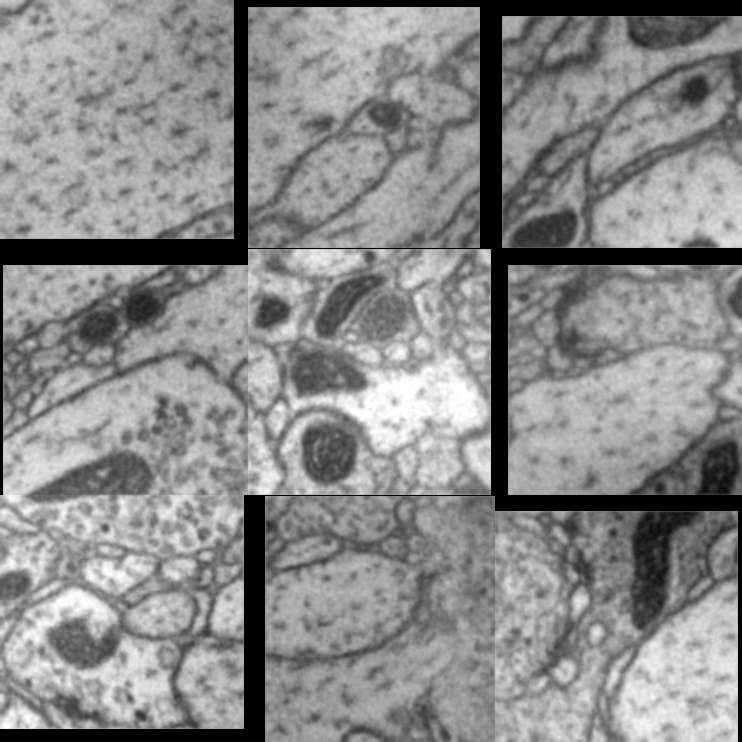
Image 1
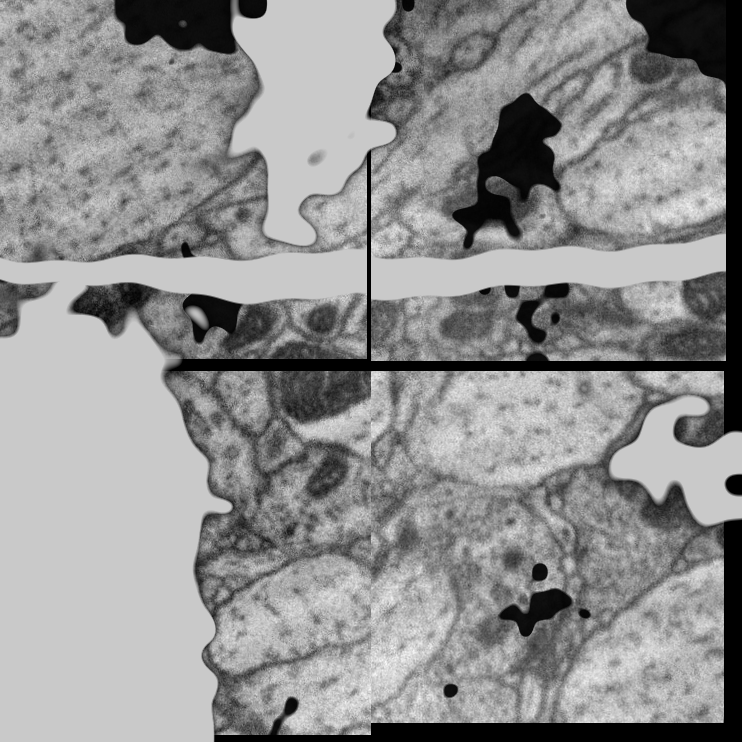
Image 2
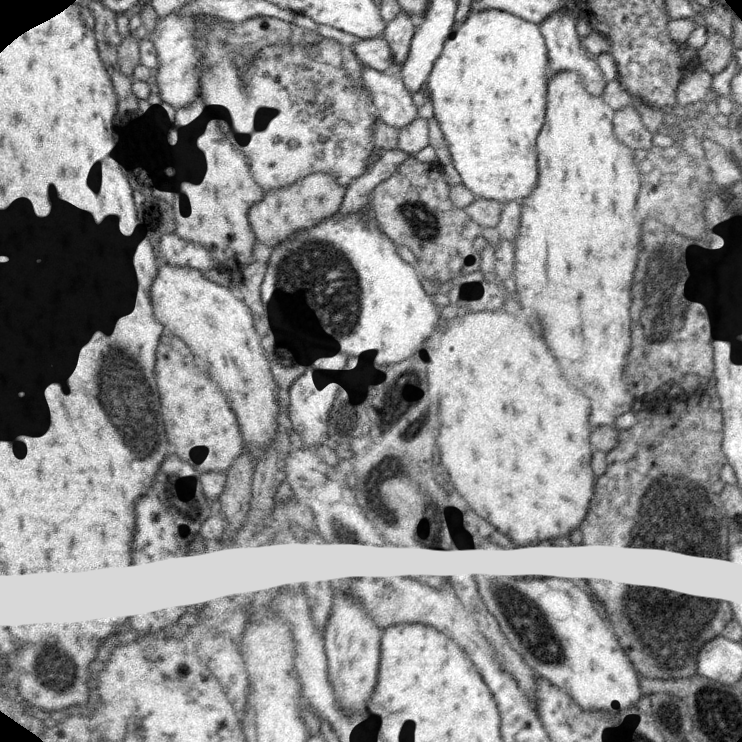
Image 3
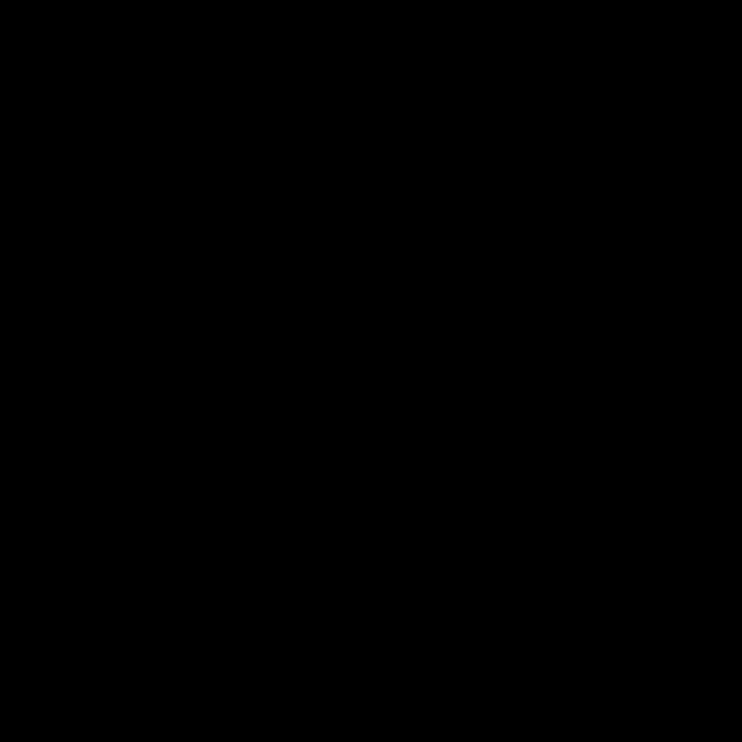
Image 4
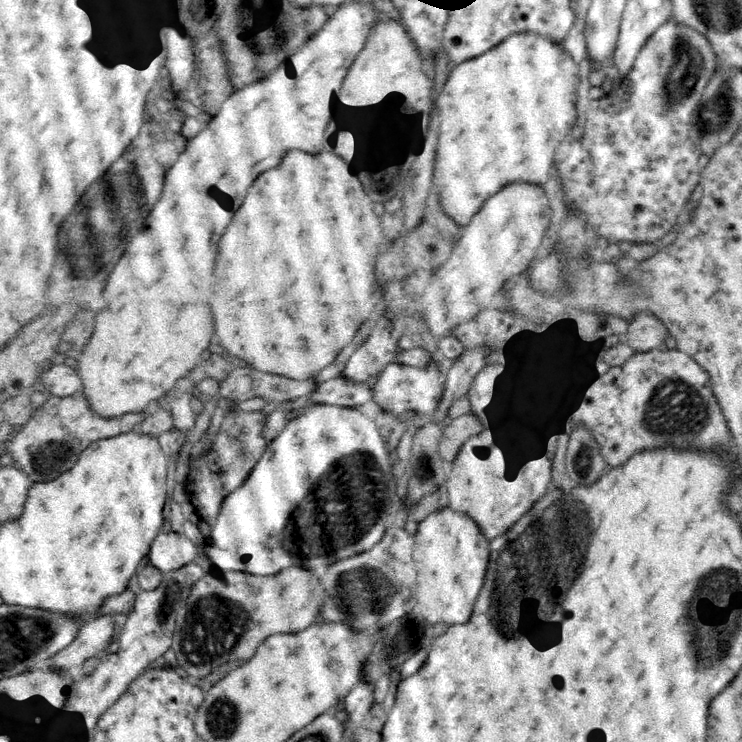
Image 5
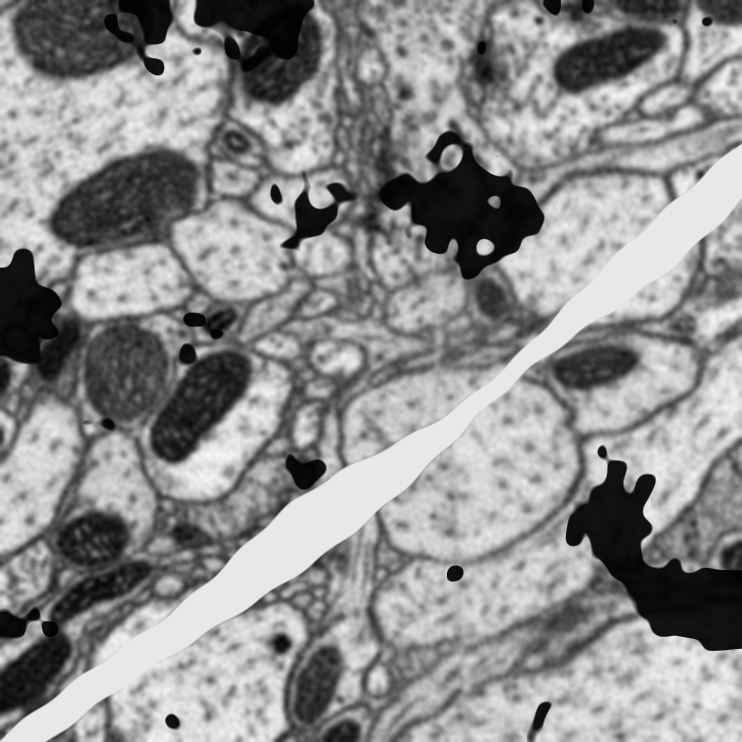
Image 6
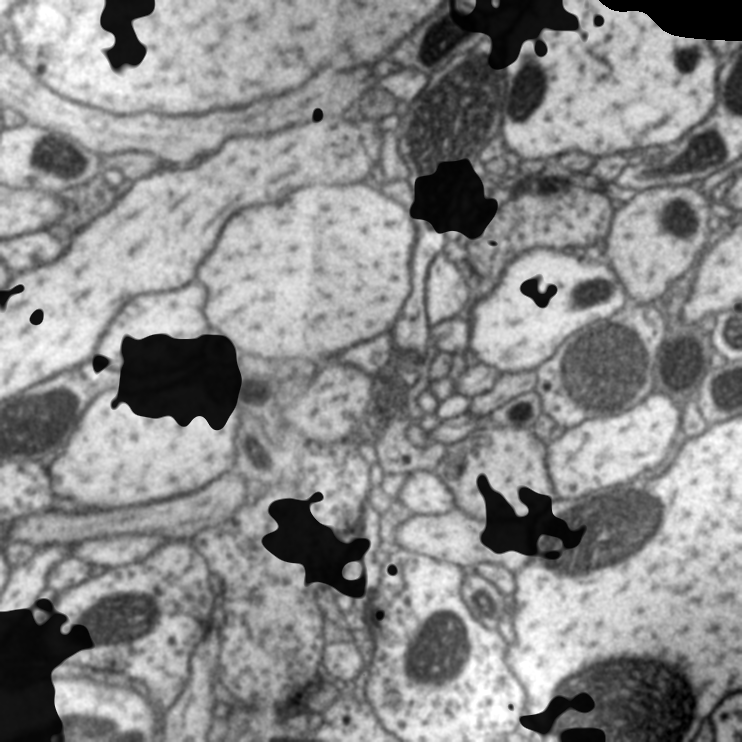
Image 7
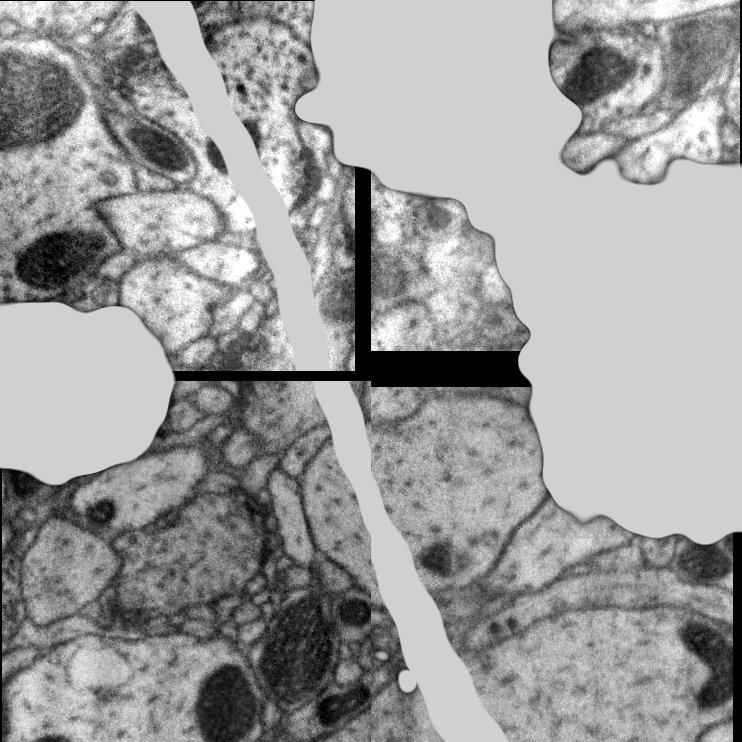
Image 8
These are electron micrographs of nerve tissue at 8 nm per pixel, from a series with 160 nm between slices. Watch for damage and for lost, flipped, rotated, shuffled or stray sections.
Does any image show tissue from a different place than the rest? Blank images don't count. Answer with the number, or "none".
none

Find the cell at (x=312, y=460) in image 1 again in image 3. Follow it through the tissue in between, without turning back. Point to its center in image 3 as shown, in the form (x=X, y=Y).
(x=413, y=208)

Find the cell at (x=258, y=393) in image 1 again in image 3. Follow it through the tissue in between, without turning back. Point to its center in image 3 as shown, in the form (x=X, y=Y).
(x=309, y=201)

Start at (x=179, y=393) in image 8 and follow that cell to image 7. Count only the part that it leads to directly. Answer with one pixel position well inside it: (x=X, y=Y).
(x=522, y=411)

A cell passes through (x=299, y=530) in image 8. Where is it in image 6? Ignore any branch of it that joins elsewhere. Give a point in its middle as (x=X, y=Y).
(x=304, y=426)

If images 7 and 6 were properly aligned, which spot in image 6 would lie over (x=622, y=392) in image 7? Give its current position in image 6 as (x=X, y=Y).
(x=99, y=358)

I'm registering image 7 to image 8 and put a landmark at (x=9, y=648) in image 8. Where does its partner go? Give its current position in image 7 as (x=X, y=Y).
(x=734, y=149)

